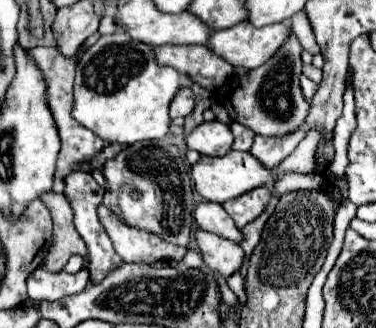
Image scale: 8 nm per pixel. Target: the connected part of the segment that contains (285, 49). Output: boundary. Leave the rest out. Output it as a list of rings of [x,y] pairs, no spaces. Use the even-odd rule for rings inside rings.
[[[289,32],[285,44],[263,66],[249,70],[249,76],[230,77],[230,84],[237,83],[231,90],[231,98],[227,98],[230,104],[225,107],[231,120],[251,128],[255,134],[267,134],[267,136],[287,134],[303,126],[303,118],[307,116],[309,102],[303,98],[301,86],[299,86],[299,76],[301,76],[301,66],[303,66],[301,50],[303,48],[297,36]]]

